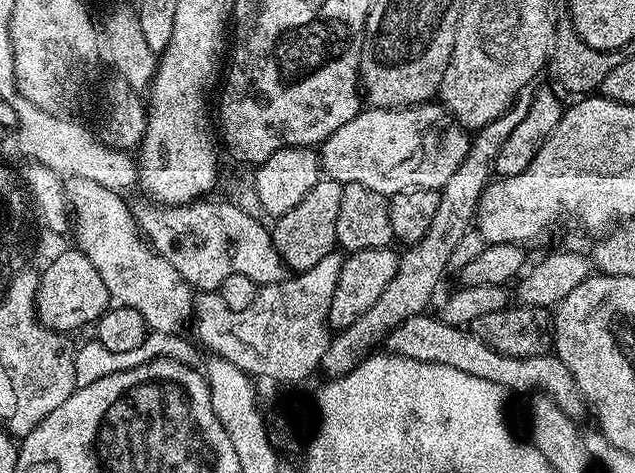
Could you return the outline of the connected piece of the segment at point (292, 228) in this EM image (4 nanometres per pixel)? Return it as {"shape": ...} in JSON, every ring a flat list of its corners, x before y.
{"shape":[[319,180,303,199,299,199,299,203,295,203,295,207,291,207,291,211,276,218,274,225,277,226,272,226,271,232,275,251,279,251,286,270,302,273,315,267,323,255,334,252,337,245,335,219,339,219,339,199,343,199,341,186,339,181]]}

